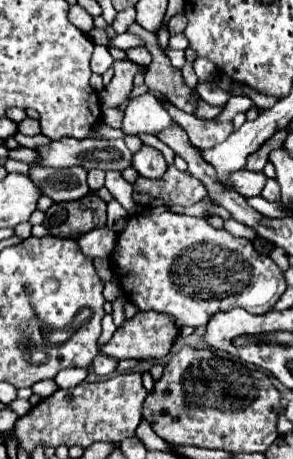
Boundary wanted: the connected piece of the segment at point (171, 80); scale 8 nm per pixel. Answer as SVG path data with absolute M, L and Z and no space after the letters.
M136 21L128 27L128 33L140 37L146 43L146 49L152 55L152 63L148 65L148 71L144 75L148 89L166 95L166 99L172 105L176 105L178 109L182 109L186 113L194 113L198 93L194 89L186 87L184 81L182 81L182 73L170 65L168 57L162 53L160 45L158 45L156 33L146 31Z

